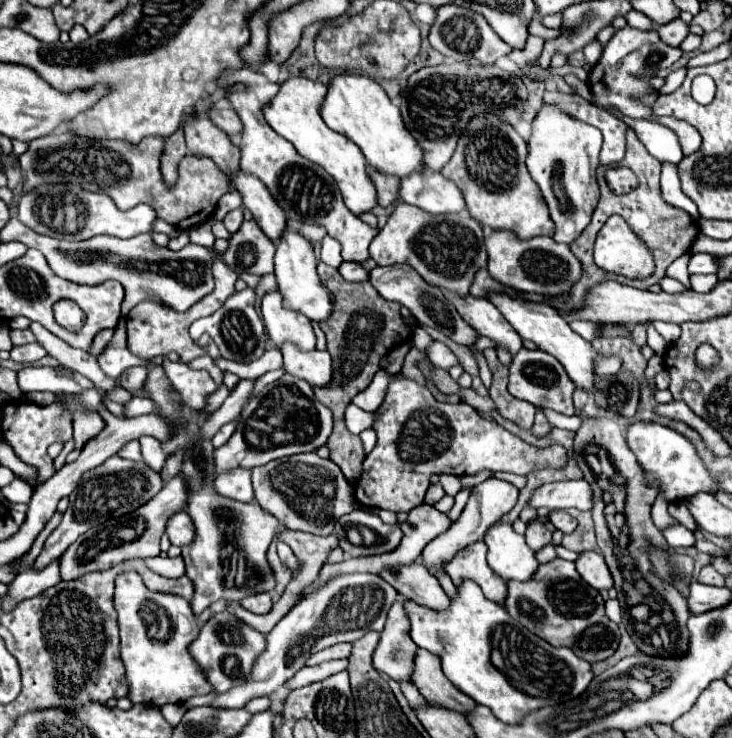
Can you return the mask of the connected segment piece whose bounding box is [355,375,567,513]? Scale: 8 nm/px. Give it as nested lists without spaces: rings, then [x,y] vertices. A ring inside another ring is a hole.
[[[403,375],[389,383],[373,429],[377,431],[377,445],[365,457],[361,477],[355,483],[355,499],[363,507],[407,513],[423,503],[431,475],[445,473],[445,469],[459,469],[459,475],[509,471],[527,477],[533,471],[563,469],[567,465],[565,447],[549,445],[539,449],[527,445],[507,429],[481,417],[471,405],[463,401],[457,405],[439,403],[427,387]]]

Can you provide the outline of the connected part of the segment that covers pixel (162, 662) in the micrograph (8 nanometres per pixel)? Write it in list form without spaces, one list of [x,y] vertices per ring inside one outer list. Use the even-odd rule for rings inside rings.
[[[129,571],[117,577],[113,605],[119,615],[121,659],[129,685],[127,699],[131,699],[131,703],[151,703],[161,707],[211,691],[205,675],[187,653],[189,643],[199,633],[189,601],[179,595],[151,591],[137,573]]]

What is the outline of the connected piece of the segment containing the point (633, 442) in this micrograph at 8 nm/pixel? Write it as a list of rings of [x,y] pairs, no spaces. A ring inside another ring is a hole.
[[[635,423],[627,429],[625,439],[633,453],[637,455],[637,461],[643,465],[647,479],[659,479],[661,481],[661,491],[669,501],[683,501],[689,495],[695,495],[699,491],[713,493],[715,491],[715,481],[709,477],[703,461],[699,459],[695,447],[677,431],[663,427],[659,423]]]

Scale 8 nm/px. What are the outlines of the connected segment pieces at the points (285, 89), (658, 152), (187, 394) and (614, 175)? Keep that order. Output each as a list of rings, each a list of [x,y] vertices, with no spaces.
[[[305,77],[289,79],[281,85],[279,93],[271,99],[271,103],[263,109],[263,113],[273,131],[277,131],[281,137],[291,141],[303,157],[321,165],[323,169],[327,169],[327,173],[333,175],[333,179],[337,181],[343,193],[347,209],[353,215],[361,215],[377,207],[377,189],[367,173],[367,161],[363,153],[357,149],[357,145],[353,145],[349,139],[341,137],[339,133],[331,131],[325,125],[321,117],[321,105],[325,101],[325,95],[327,95],[327,87],[319,81],[309,81]]]
[[[608,109],[619,119],[623,119],[639,137],[639,141],[647,147],[647,151],[659,159],[659,161],[669,161],[669,163],[679,163],[683,159],[681,147],[677,145],[677,137],[671,129],[663,125],[653,125],[651,121],[629,121],[617,109]]]
[[[163,363],[163,369],[173,389],[191,409],[203,409],[207,401],[205,397],[217,389],[217,383],[207,371],[189,369],[185,363]]]
[[[611,167],[607,173],[605,173],[605,179],[607,179],[607,185],[613,193],[617,195],[623,195],[623,193],[629,193],[631,189],[637,187],[637,177],[631,169],[627,167]]]

